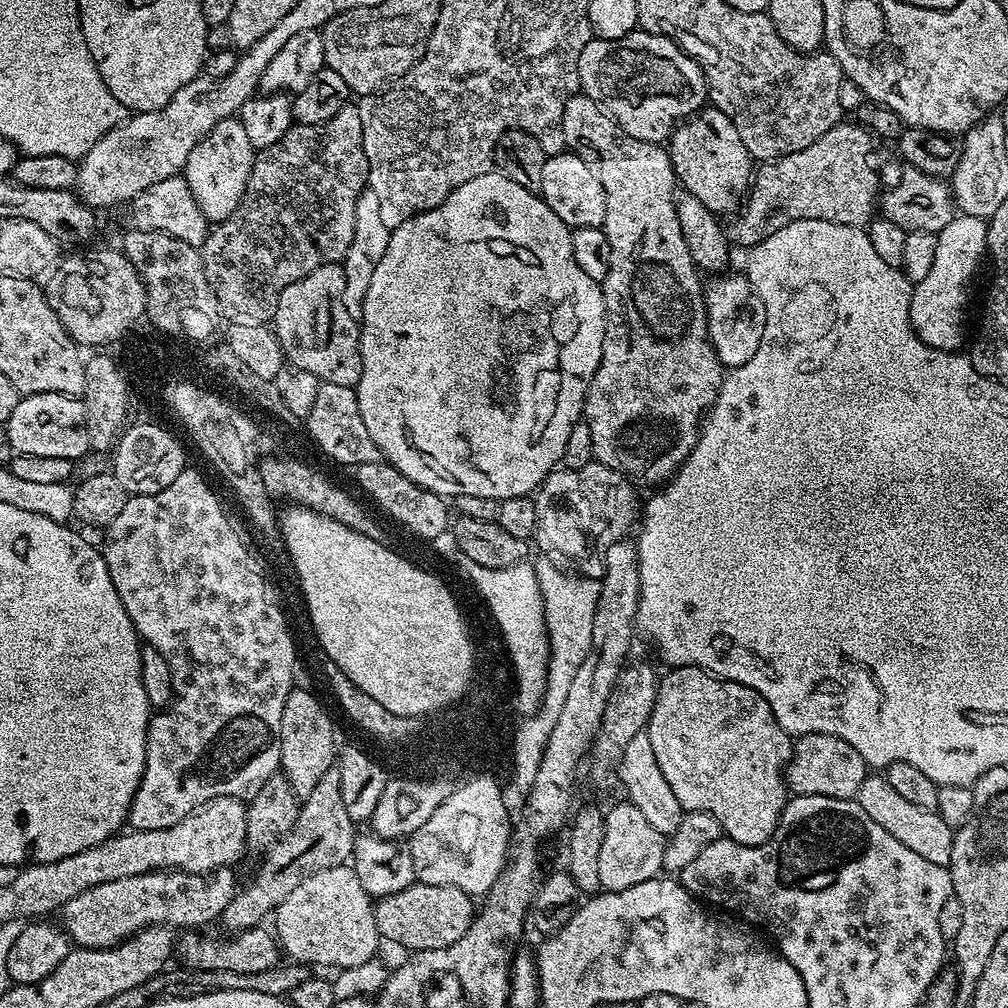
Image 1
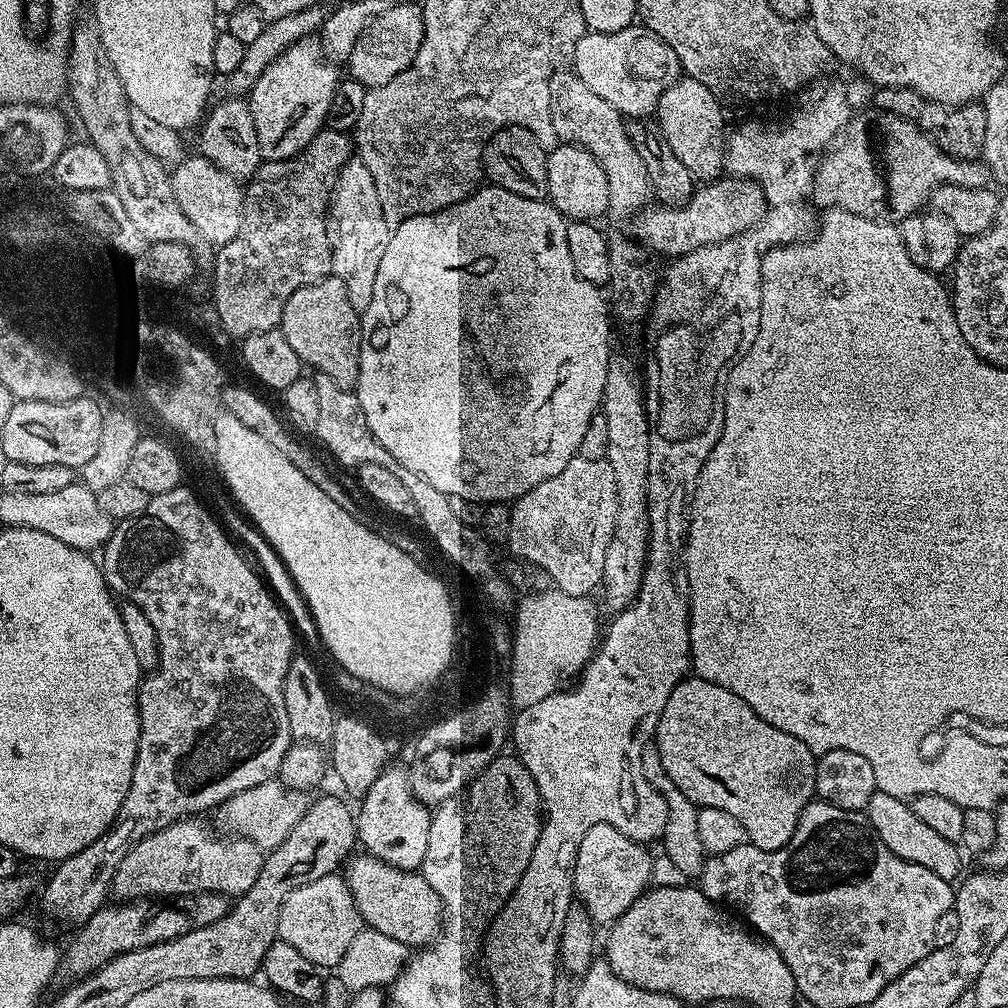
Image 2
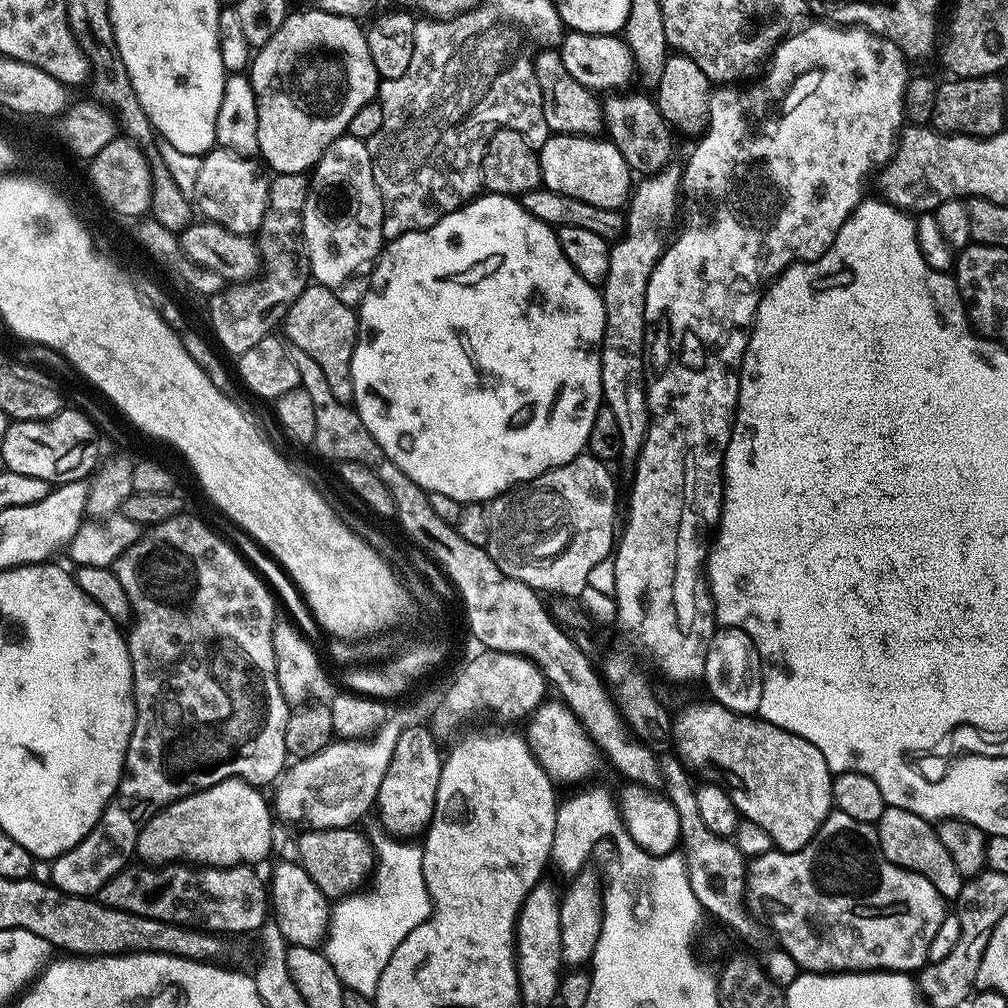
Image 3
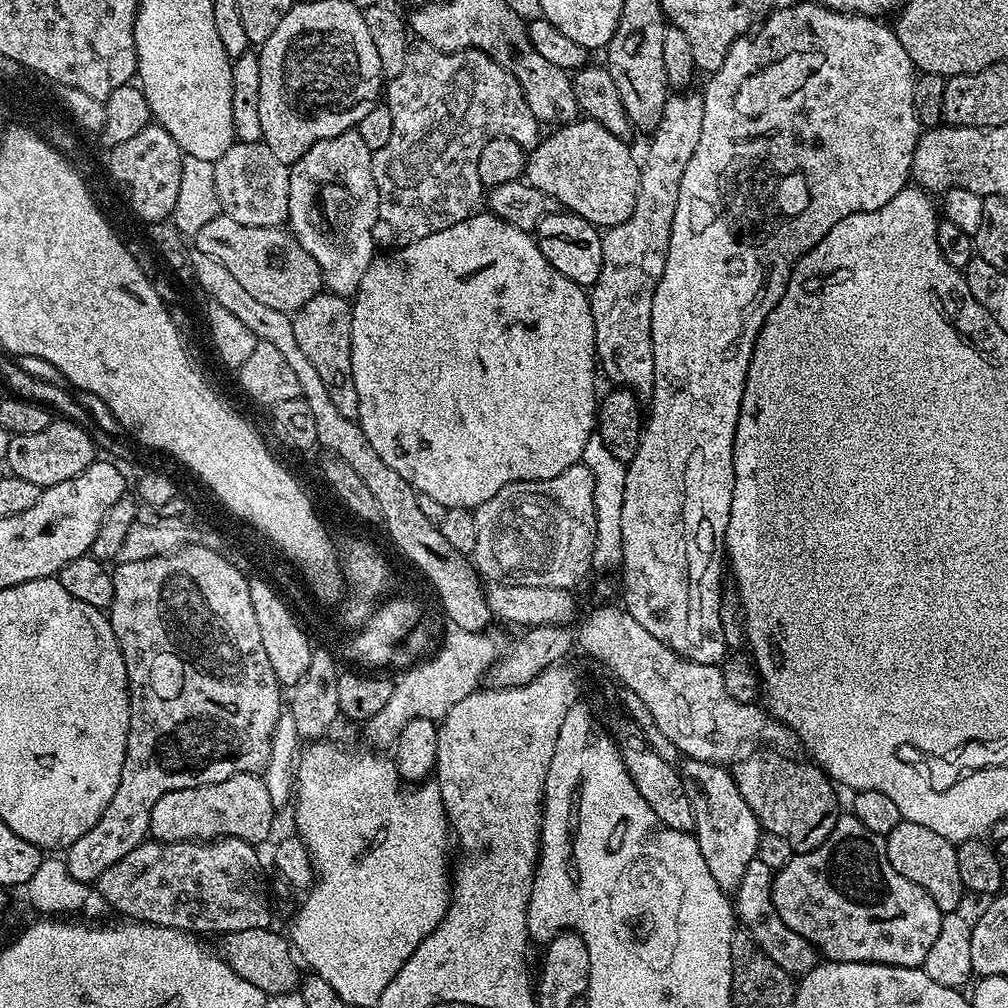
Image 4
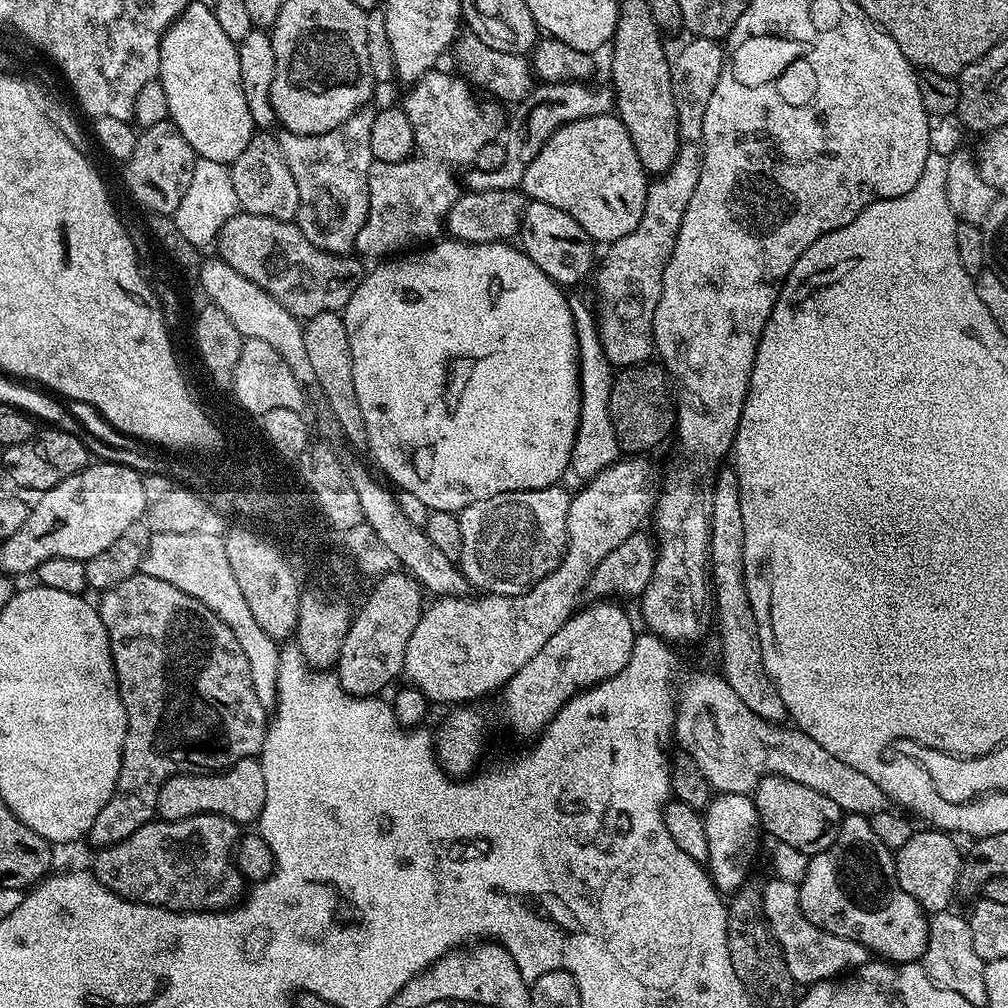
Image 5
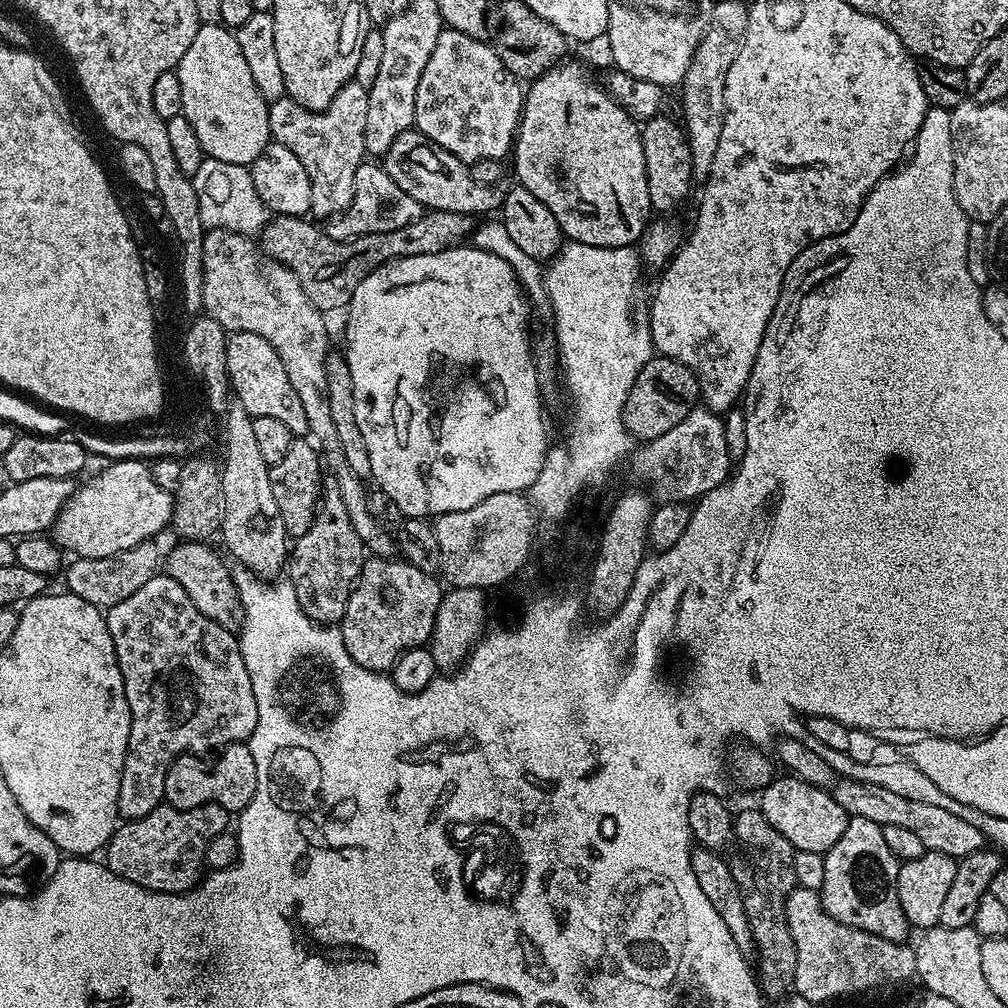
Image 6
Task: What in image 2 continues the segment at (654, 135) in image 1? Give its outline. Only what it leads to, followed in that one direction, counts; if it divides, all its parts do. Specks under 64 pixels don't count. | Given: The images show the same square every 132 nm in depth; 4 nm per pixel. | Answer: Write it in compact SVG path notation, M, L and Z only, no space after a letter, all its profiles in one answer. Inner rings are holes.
M629 26L617 32L585 31L576 47L570 53L571 63L577 76L598 94L598 98L606 98L610 106L614 106L625 118L648 118L655 113L662 94L675 80L681 79L682 69L680 59L674 54L674 50L665 40L659 40L643 26Z

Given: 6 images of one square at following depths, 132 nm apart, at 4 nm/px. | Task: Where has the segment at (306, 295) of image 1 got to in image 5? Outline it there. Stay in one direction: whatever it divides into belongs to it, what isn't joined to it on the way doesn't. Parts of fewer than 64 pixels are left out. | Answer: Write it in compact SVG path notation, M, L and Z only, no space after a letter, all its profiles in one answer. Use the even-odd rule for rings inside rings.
M323 312L311 316L304 324L306 358L314 369L315 387L320 388L332 416L344 436L356 448L363 449L368 443L366 422L362 418L362 406L358 406L358 393L354 391L354 358L350 354L350 338L346 334L344 318L340 312Z

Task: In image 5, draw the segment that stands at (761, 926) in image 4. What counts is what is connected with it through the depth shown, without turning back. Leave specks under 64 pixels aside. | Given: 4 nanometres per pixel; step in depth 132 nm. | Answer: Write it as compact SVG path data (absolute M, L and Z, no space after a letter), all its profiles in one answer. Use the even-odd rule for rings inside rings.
M775 878L769 881L760 892L764 918L768 927L772 929L772 937L778 942L786 958L786 966L797 985L820 984L823 980L839 977L841 973L847 974L868 963L870 959L868 949L863 948L858 942L835 936L814 926L814 922L810 922L806 914L802 914L800 889L797 885Z

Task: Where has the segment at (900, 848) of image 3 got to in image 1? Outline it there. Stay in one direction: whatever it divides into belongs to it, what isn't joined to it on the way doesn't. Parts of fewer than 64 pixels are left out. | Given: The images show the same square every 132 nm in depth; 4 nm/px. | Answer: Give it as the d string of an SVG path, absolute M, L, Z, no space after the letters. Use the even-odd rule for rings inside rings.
M870 774L865 778L854 799L862 806L862 810L866 810L866 814L870 814L870 818L874 818L874 822L878 822L878 826L882 826L882 830L894 834L898 842L902 842L916 854L922 854L922 858L926 858L928 862L934 862L943 868L951 865L954 830L946 826L938 811L914 806L914 802L902 798L902 794L898 794L894 786L890 786L890 782L880 774Z

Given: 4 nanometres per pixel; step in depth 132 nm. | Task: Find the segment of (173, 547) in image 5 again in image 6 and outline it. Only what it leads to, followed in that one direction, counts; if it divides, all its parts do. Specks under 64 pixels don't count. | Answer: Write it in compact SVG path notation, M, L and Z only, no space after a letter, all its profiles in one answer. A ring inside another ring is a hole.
M183 541L164 560L167 575L179 582L186 590L187 597L194 602L200 613L220 625L235 629L242 620L243 608L240 593L232 572L228 570L223 560L201 541Z

